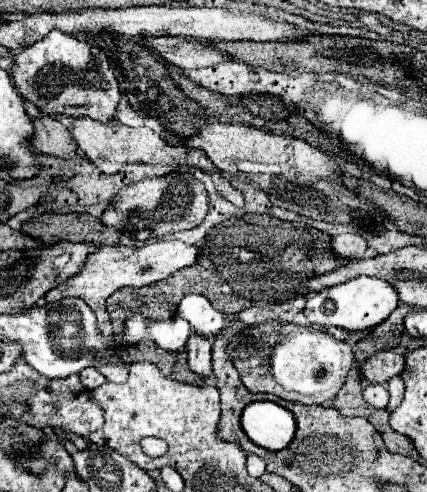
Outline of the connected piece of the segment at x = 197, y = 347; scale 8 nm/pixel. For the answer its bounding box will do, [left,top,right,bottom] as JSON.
[186,332,212,378]

